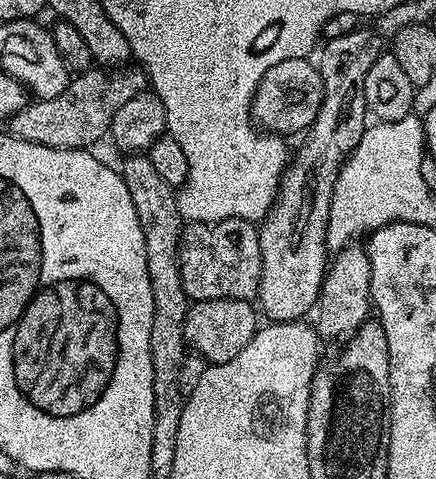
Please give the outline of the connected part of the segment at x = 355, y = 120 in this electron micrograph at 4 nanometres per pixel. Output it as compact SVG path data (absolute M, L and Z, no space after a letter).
M375 27L356 28L353 32L344 32L336 36L324 49L321 47L318 67L324 97L322 106L318 110L318 118L307 128L303 137L304 145L295 149L290 163L284 170L284 177L280 180L280 187L276 190L276 200L272 209L268 211L259 225L260 249L262 250L262 278L257 292L257 299L262 304L271 321L280 323L303 319L311 309L319 303L320 292L324 285L330 265L330 249L326 242L326 230L330 218L330 202L334 194L336 180L340 176L340 168L348 159L348 155L356 151L358 142L362 138L366 127L364 116L368 112L368 103L364 97L364 83L366 74L370 74L370 66L385 51L386 44Z

